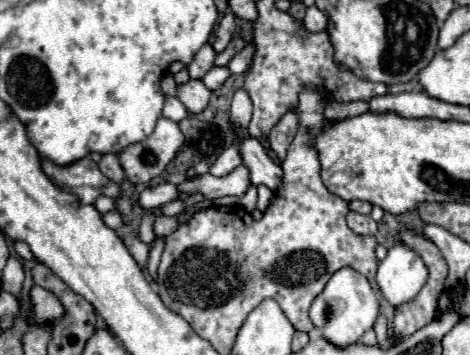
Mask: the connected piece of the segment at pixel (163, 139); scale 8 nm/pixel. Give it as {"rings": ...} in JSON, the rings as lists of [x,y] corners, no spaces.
{"rings":[[[162,117],[156,123],[152,137],[130,145],[124,149],[124,153],[118,155],[118,159],[132,183],[148,183],[164,171],[164,167],[174,159],[182,145],[184,135],[178,123]]]}

